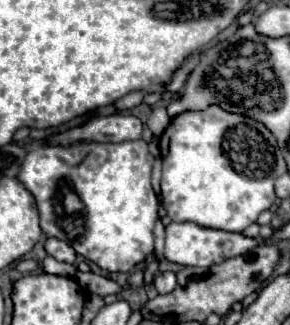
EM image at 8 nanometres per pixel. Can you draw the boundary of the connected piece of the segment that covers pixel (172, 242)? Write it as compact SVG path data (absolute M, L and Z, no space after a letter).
M171 222L165 228L165 258L175 264L183 266L211 266L221 264L223 260L231 256L241 256L243 252L251 252L253 248L265 244L261 238L249 238L241 232L225 232L225 230L213 230L203 228L195 222Z

